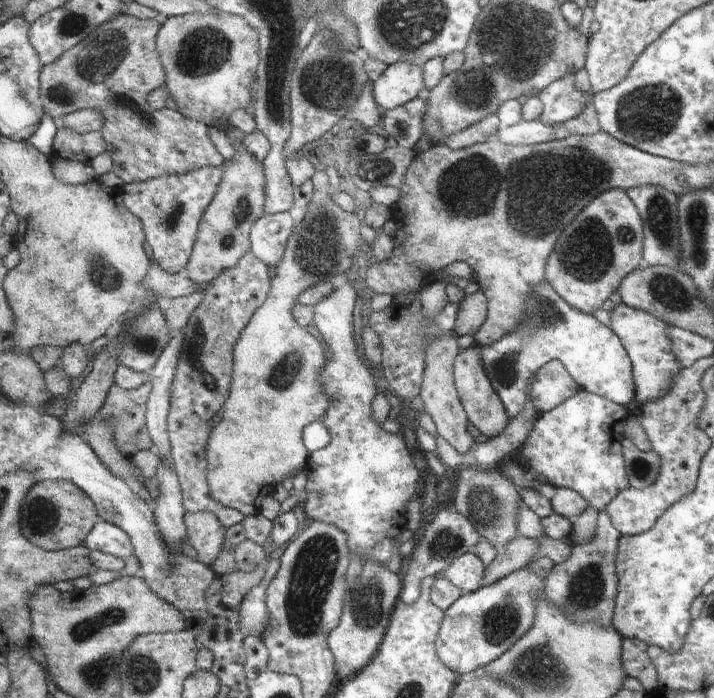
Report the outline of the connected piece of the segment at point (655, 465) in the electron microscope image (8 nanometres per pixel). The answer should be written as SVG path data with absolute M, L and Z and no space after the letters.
M630 438L622 441L622 456L626 462L626 476L630 488L644 490L652 486L660 472L660 458L654 449L648 452L638 450Z

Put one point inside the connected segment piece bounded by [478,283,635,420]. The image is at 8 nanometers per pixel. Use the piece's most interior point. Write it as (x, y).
(595, 357)

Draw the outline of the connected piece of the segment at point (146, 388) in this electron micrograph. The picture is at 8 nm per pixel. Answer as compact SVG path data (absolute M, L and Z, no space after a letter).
M148 380L142 386L132 390L124 390L114 384L110 387L104 400L102 408L99 410L99 416L108 422L114 430L116 444L120 452L128 457L134 456L138 451L152 450L154 441L151 439L150 430L147 428L147 402L151 391L154 390L151 382Z

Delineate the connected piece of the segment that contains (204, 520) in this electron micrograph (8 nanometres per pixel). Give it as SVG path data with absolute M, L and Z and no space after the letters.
M187 512L184 514L184 526L198 560L210 567L222 550L226 528L211 512Z

